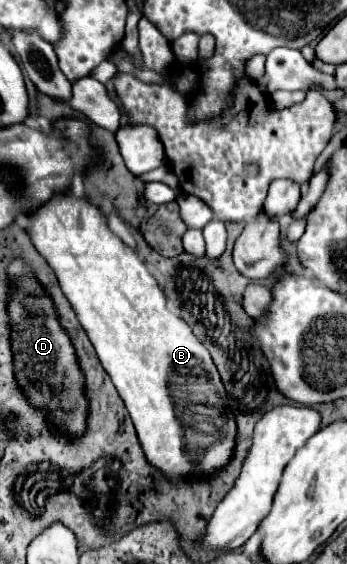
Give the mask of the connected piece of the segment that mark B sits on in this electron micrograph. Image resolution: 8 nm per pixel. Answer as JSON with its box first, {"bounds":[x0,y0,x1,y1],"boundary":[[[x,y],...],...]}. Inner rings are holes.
{"bounds":[26,192,236,480],"boundary":[[[72,192],[54,194],[52,200],[38,206],[32,214],[26,214],[26,218],[30,222],[26,228],[28,236],[54,270],[60,288],[96,348],[104,370],[124,400],[146,458],[172,480],[188,478],[194,472],[212,476],[232,456],[236,422],[228,410],[224,386],[208,350],[192,334],[190,326],[168,310],[166,296],[148,272],[144,260],[110,230],[108,218],[86,196],[76,198]]]}

